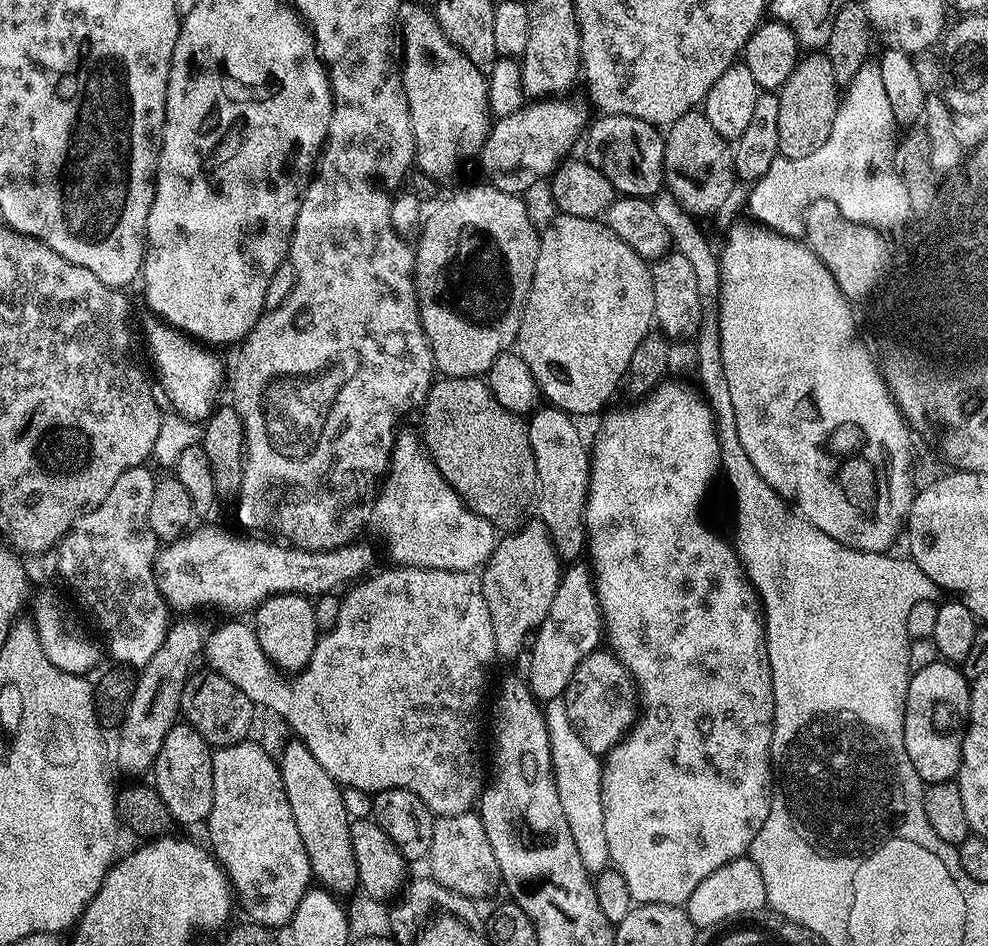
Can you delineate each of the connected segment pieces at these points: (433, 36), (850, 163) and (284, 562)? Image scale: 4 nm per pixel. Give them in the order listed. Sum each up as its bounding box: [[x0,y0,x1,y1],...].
[[399,2,490,180],[748,62,908,237],[156,524,372,614]]

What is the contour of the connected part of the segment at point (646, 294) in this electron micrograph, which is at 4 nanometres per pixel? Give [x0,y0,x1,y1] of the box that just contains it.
[514,214,656,418]

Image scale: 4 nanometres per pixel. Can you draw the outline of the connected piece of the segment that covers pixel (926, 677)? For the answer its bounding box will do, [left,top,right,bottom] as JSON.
[904,659,970,785]

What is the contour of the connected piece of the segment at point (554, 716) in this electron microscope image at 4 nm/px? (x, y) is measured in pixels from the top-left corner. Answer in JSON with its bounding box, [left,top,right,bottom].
[543,700,609,874]

